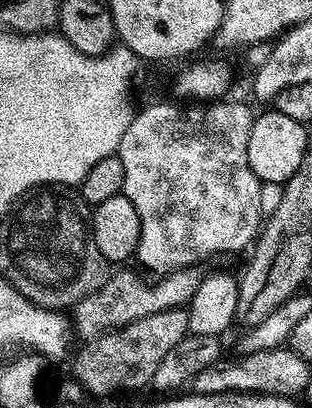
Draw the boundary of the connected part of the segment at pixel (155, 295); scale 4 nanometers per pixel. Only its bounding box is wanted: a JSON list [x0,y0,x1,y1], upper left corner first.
[72,268,200,339]

